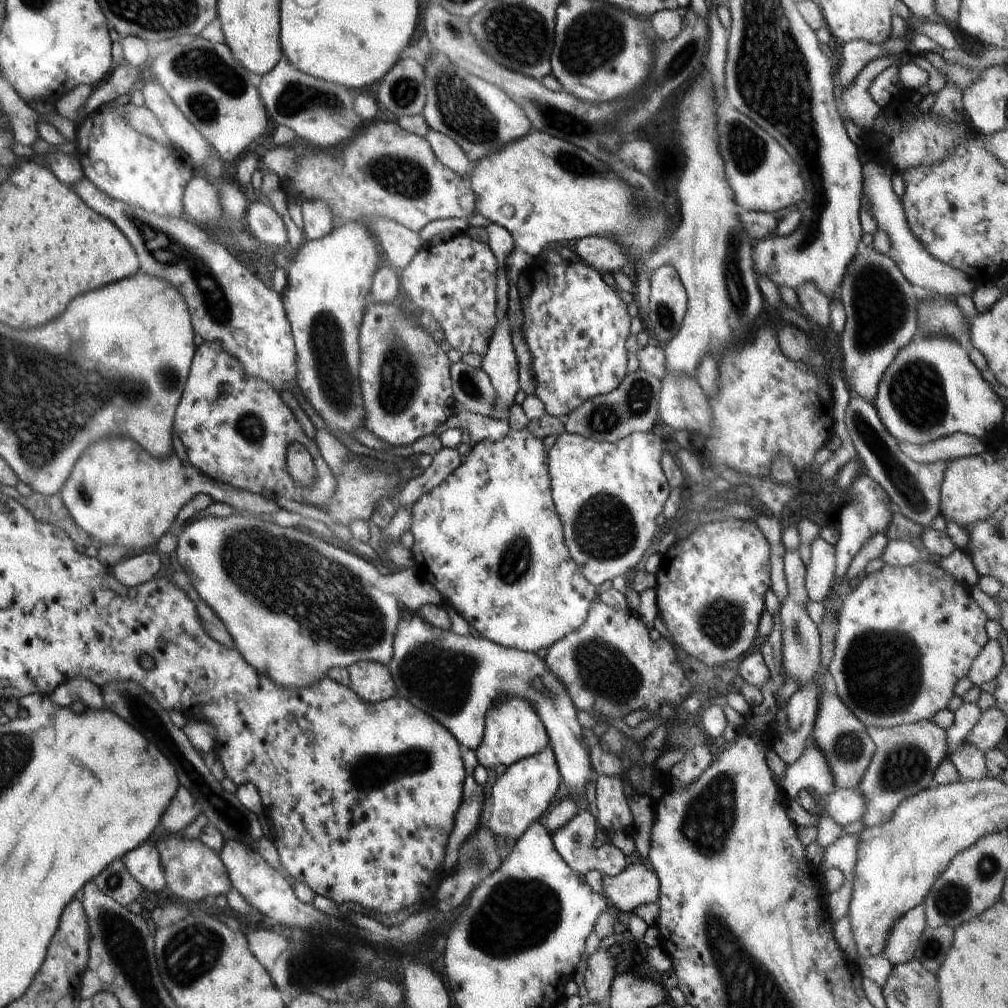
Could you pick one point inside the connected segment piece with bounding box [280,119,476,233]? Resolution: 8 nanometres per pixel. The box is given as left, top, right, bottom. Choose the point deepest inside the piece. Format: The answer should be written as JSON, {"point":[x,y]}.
{"point":[384,171]}

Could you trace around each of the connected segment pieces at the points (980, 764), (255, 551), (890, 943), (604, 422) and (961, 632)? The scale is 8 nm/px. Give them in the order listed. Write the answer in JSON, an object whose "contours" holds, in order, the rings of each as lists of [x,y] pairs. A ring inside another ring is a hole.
{"contours":[[[[968,741],[948,754],[949,761],[956,767],[962,780],[979,781],[987,776],[984,751]]],[[[247,513],[227,517],[209,515],[192,523],[188,521],[178,535],[178,564],[190,577],[191,586],[224,622],[240,656],[258,674],[267,676],[283,689],[309,687],[334,667],[348,668],[360,661],[387,665],[402,616],[398,604],[403,602],[416,610],[428,603],[444,602],[439,590],[420,576],[415,564],[384,576],[372,563],[350,553],[346,547],[326,543],[320,536],[293,527],[281,527],[266,517]]],[[[920,903],[895,921],[883,948],[885,957],[893,965],[910,962],[914,959],[918,939],[926,927],[925,906]]],[[[640,369],[627,373],[618,388],[586,400],[569,412],[565,432],[607,443],[615,443],[632,433],[650,433],[658,418],[660,391],[661,380],[653,374]]],[[[930,561],[915,562],[910,566],[903,567],[884,565],[880,570],[864,574],[860,579],[856,588],[842,598],[842,605],[837,612],[834,657],[827,668],[827,672],[832,678],[831,682],[834,684],[833,690],[849,710],[864,723],[866,728],[895,727],[901,724],[931,721],[939,710],[947,708],[950,699],[956,695],[954,693],[956,682],[968,676],[974,659],[981,654],[984,645],[989,641],[984,628],[989,619],[963,584]]]]}

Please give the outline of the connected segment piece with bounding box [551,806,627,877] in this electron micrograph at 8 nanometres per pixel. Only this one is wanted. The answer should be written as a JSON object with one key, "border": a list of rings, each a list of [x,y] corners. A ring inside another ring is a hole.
{"border":[[[583,806],[574,818],[571,818],[561,829],[554,831],[551,837],[558,854],[570,865],[570,868],[574,869],[574,872],[584,875],[588,870],[598,870],[602,875],[615,877],[627,867],[625,854],[611,842],[603,844],[600,848],[594,847],[597,829],[592,813]]]}

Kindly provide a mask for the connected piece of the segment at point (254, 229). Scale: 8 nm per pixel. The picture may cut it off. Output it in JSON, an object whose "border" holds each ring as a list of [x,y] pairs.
{"border":[[[252,203],[247,208],[247,227],[264,245],[278,246],[282,250],[288,244],[288,235],[283,218],[269,204]]]}

